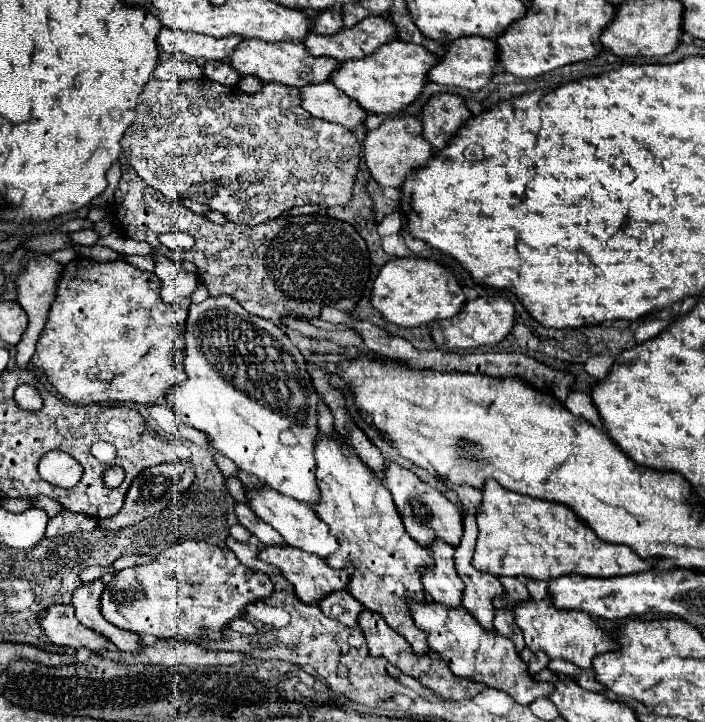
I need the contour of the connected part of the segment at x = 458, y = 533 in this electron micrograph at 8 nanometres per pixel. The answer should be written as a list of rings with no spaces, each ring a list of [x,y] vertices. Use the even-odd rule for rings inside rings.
[[[397,464],[387,466],[385,486],[391,492],[397,512],[401,514],[401,520],[403,520],[409,536],[415,542],[419,542],[425,548],[431,548],[431,544],[435,540],[443,540],[451,546],[459,546],[459,540],[463,536],[463,514],[451,500],[447,500],[441,492],[437,492],[429,484],[421,482],[413,472],[399,468]]]

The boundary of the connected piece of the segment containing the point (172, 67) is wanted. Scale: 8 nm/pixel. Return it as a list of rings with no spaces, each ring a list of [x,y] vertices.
[[[173,58],[161,60],[153,72],[153,78],[159,80],[199,80],[199,76],[203,76],[203,68],[199,64]]]

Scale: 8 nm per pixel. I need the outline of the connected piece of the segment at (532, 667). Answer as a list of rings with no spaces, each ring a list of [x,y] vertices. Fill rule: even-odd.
[[[525,647],[520,653],[520,657],[526,661],[529,672],[537,672],[547,667],[549,658],[544,652],[533,653]]]

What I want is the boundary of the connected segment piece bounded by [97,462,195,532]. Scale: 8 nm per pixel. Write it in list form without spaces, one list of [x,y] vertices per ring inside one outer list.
[[[169,462],[169,464],[159,464],[159,466],[153,466],[153,468],[147,468],[133,480],[133,484],[131,484],[131,488],[125,496],[125,504],[119,510],[119,514],[115,514],[107,520],[99,520],[97,528],[107,530],[107,532],[117,532],[121,528],[127,528],[127,526],[141,522],[149,516],[155,516],[157,512],[167,508],[177,496],[187,492],[193,482],[195,482],[195,472],[187,462]]]

